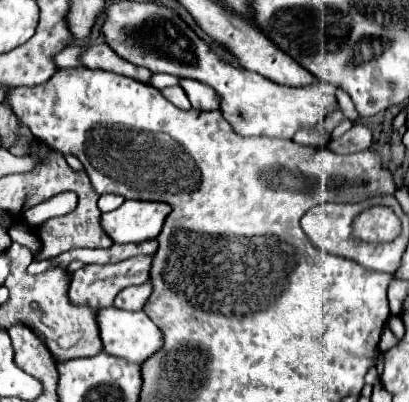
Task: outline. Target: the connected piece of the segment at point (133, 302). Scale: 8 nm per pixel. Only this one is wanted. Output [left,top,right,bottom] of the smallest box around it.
[115,282,151,310]

